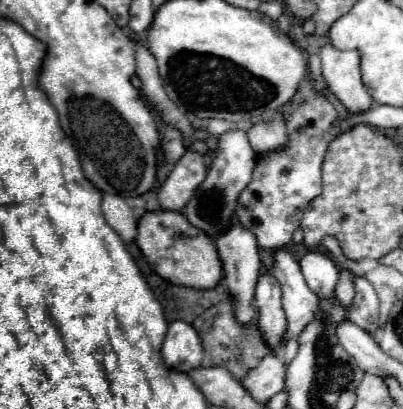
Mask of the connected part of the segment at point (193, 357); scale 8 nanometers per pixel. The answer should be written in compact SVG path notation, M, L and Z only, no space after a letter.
M174 320L168 326L164 344L162 344L162 358L168 368L188 372L202 364L204 348L198 332L192 324L184 320Z

